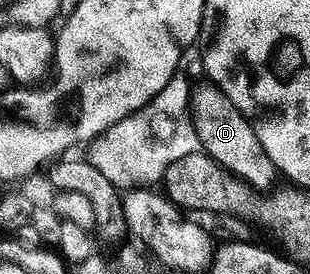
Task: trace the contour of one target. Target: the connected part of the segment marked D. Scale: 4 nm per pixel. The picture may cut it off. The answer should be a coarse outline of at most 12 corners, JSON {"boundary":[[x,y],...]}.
{"boundary":[[204,80],[192,87],[200,150],[253,191],[277,185],[252,122]]}

